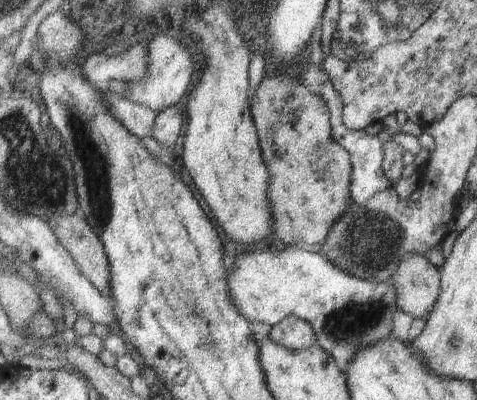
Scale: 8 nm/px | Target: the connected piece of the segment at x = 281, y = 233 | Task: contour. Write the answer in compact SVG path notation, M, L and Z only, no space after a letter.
M282 71L264 76L251 104L255 124L259 126L263 160L271 170L269 202L274 235L287 246L293 242L323 246L335 222L351 208L354 170L351 156L334 138L326 102L311 91L295 75Z

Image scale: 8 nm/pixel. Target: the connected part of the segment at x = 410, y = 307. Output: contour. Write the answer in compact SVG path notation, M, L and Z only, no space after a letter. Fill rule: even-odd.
M411 254L401 262L392 280L402 311L413 320L428 319L441 294L441 268L433 266L423 254Z

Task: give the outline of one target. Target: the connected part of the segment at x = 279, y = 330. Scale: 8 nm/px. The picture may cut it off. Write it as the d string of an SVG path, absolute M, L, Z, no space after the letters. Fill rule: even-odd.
M287 316L287 320L274 326L269 338L289 350L311 350L318 345L313 328L296 316Z

